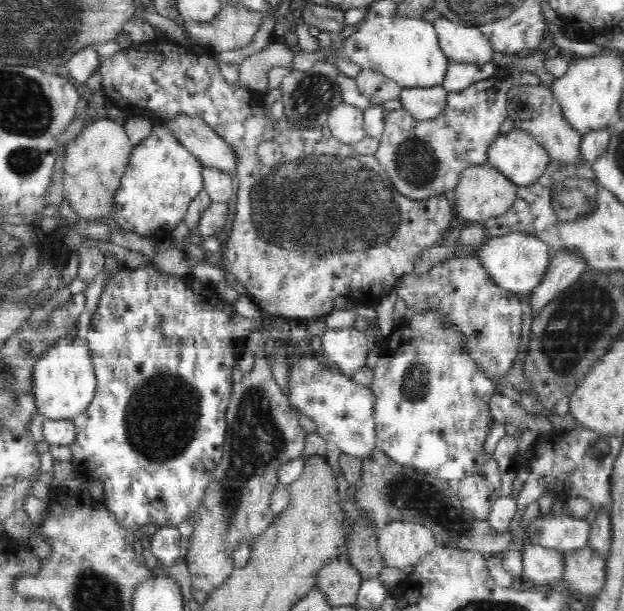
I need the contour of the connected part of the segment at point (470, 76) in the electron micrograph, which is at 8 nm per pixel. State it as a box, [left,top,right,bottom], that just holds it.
[441,62,498,92]

